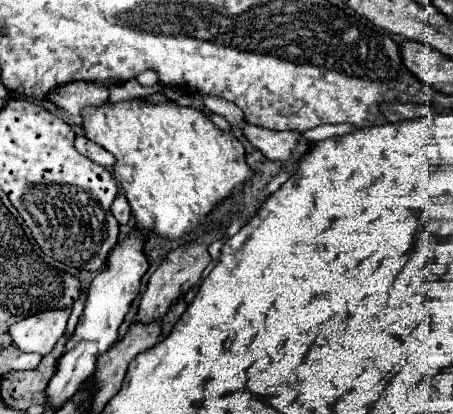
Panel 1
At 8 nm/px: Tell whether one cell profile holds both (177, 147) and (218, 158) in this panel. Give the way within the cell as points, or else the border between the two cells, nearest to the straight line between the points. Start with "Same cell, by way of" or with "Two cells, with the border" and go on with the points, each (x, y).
Same cell, by way of (198, 157)

